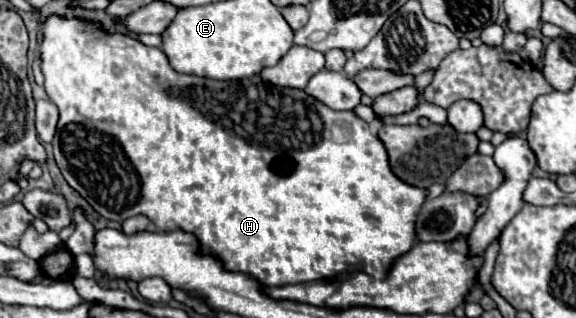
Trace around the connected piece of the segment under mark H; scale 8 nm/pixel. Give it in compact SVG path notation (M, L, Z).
M49 16L39 24L39 34L43 42L39 44L41 72L45 76L45 92L49 100L59 108L59 124L57 134L53 138L53 154L55 162L71 188L75 188L95 212L99 212L107 220L123 222L133 214L145 214L157 230L185 230L193 232L201 242L201 250L207 252L211 248L229 268L247 272L259 278L265 286L287 286L287 284L305 284L315 280L335 280L347 272L365 272L377 280L387 278L391 264L409 252L417 244L415 236L415 220L419 208L427 200L427 190L415 188L411 184L403 184L391 168L383 142L371 132L369 124L355 116L353 110L337 112L305 94L303 90L279 88L267 84L261 76L245 78L245 80L205 80L197 76L177 74L161 48L151 48L127 34L109 34L103 30L99 22L81 20L81 18L61 18Z

